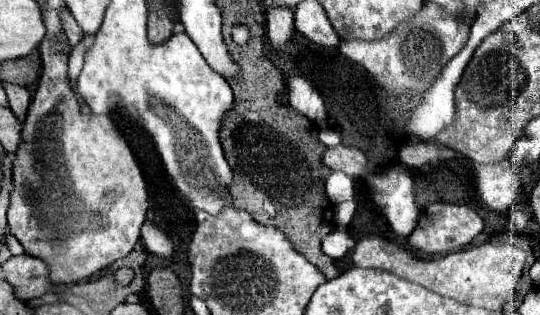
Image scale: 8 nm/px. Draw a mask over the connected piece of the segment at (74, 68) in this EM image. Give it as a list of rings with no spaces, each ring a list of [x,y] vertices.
[[[95,37],[83,39],[83,41],[79,43],[79,47],[73,49],[73,53],[71,53],[71,57],[69,57],[69,79],[71,79],[71,81],[77,81],[77,77],[79,77],[79,73],[81,73],[81,67],[83,67],[83,55],[87,53],[87,47],[93,45],[93,41],[95,41]]]

